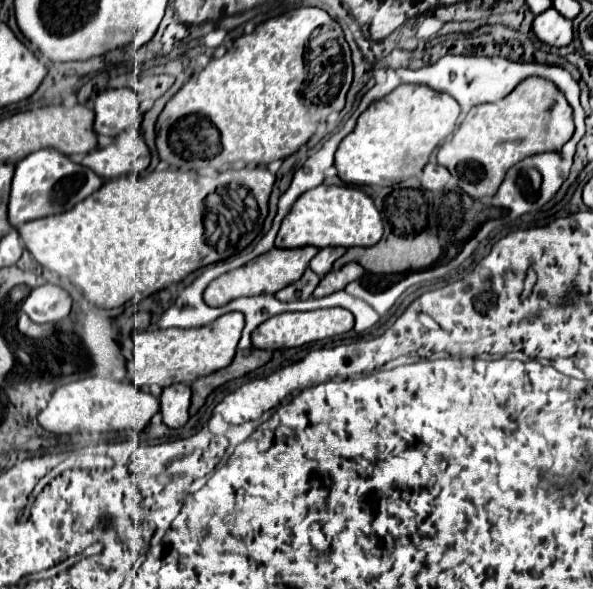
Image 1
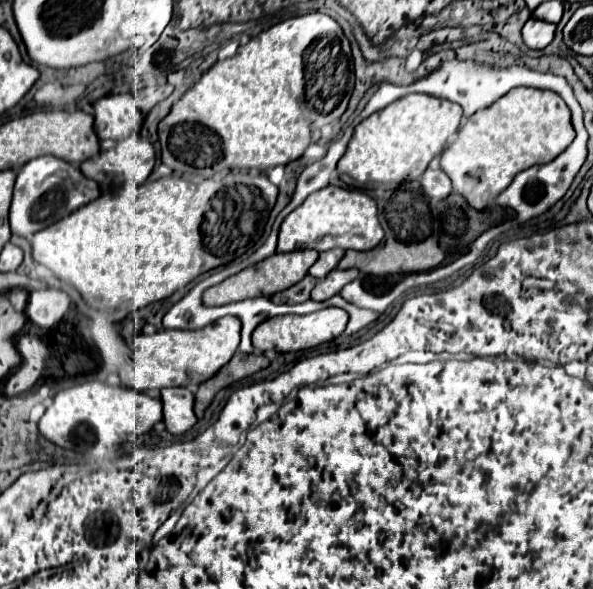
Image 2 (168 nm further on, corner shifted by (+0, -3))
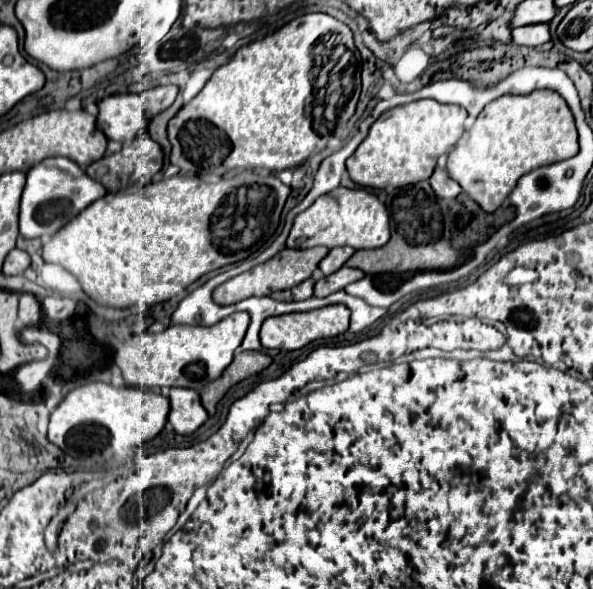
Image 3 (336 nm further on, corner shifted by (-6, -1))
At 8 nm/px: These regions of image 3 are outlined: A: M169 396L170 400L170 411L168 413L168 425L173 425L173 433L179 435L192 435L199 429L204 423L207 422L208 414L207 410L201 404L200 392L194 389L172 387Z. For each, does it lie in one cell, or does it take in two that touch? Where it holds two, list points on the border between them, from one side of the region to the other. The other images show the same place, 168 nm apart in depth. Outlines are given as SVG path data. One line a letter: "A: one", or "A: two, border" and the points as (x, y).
A: one

